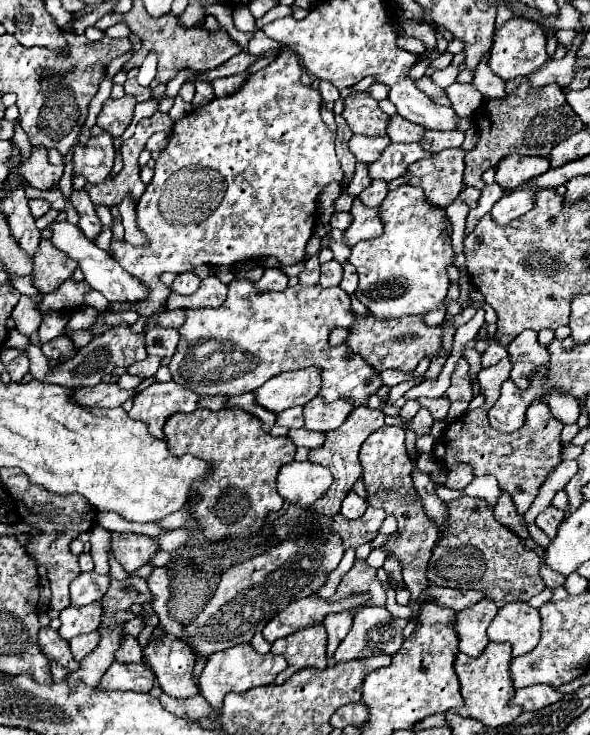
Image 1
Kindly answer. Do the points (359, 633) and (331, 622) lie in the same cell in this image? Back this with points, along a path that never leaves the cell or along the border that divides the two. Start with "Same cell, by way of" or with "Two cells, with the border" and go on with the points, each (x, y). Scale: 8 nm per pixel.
Two cells, with the border (336, 663), (334, 652), (341, 644), (341, 641), (347, 636), (349, 629), (351, 629), (352, 612)

